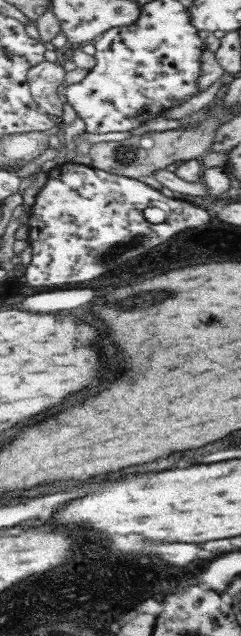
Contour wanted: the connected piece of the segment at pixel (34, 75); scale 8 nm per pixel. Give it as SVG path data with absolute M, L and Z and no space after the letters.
M45 59L28 71L28 82L36 102L43 112L52 117L64 114L66 99L63 96L63 89L66 71L67 69L56 61L48 62Z

